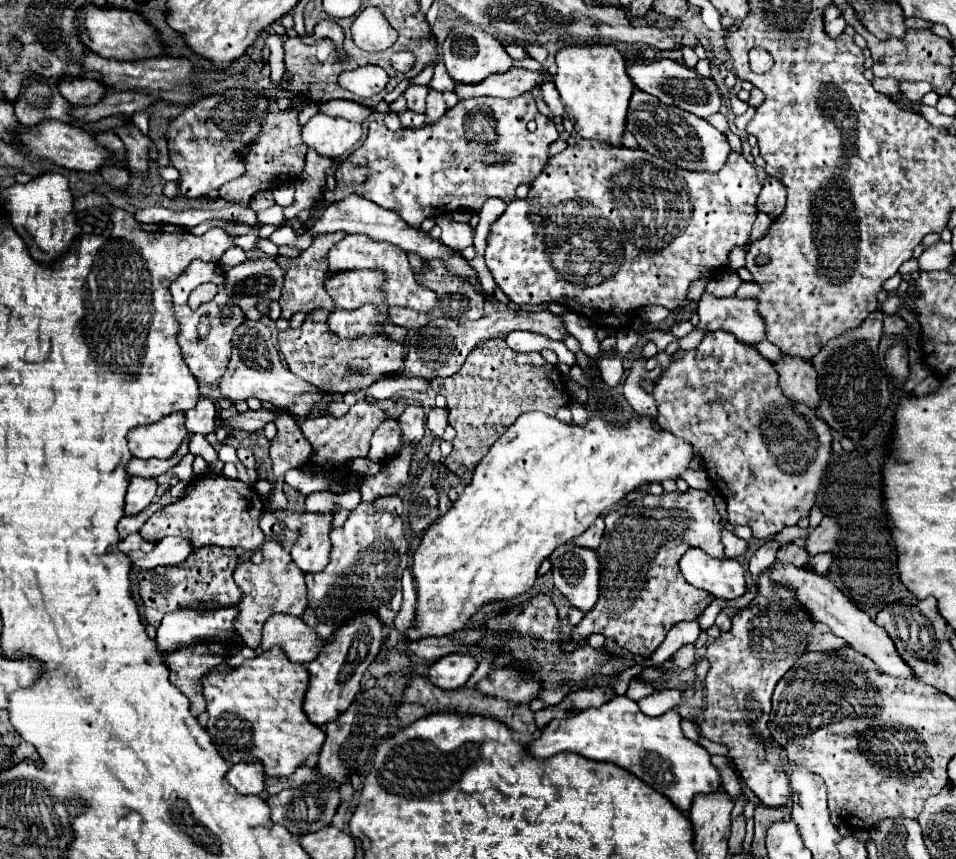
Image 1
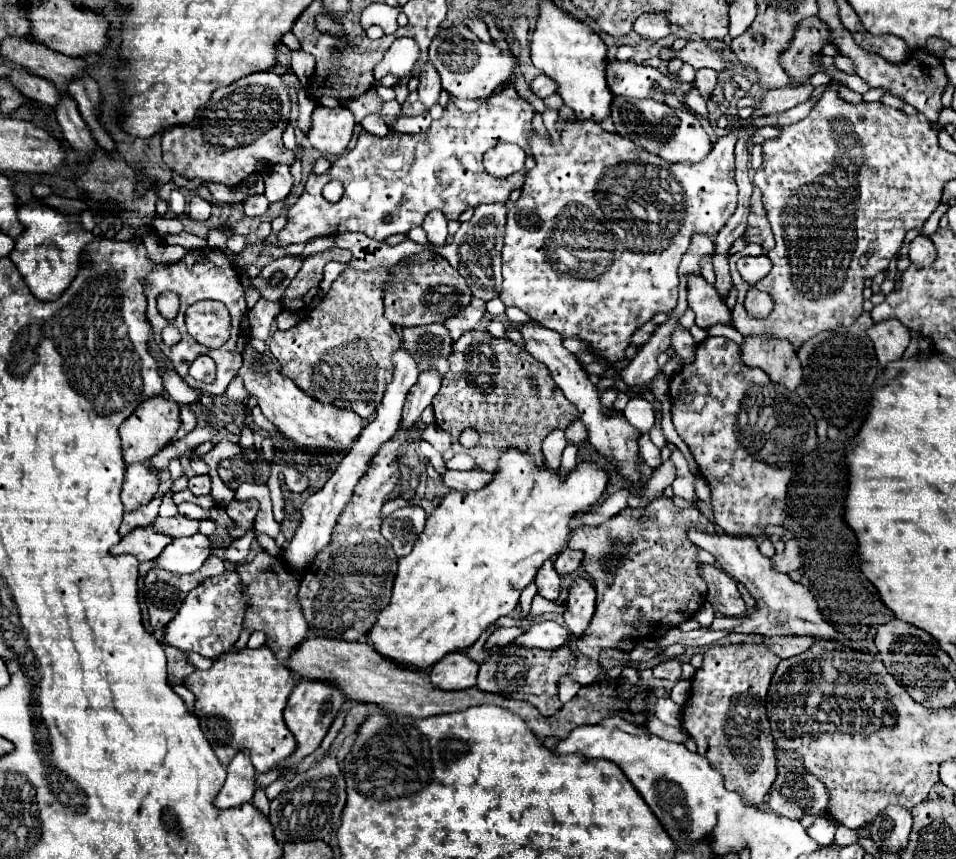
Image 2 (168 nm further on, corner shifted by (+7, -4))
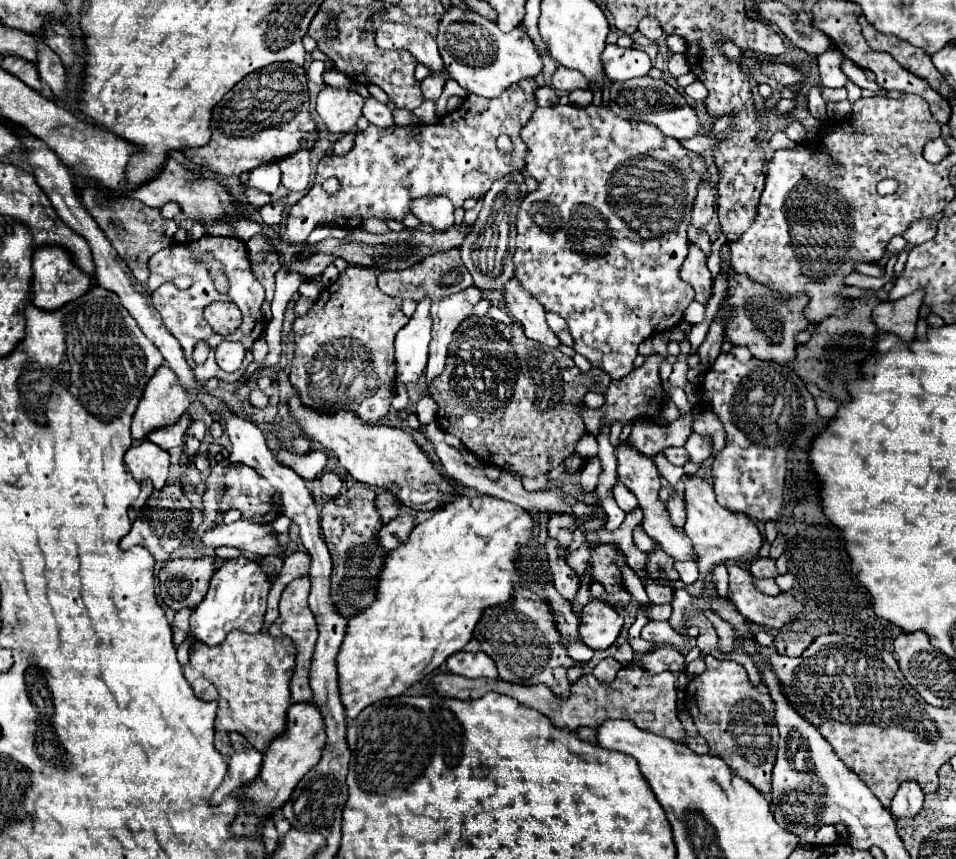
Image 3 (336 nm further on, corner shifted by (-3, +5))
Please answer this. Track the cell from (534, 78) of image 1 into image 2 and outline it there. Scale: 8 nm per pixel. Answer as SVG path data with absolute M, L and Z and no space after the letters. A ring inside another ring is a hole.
M540 74L540 76L536 76L536 78L534 78L534 82L532 82L530 90L532 90L536 96L546 98L546 96L550 96L550 94L556 94L556 92L558 92L558 84L556 84L556 82L552 82L552 78L548 78L546 74Z

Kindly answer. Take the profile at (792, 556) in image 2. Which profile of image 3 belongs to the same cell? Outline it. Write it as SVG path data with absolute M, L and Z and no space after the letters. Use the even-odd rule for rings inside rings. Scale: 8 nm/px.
M760 559L760 561L754 561L750 565L750 573L754 577L776 577L778 575L778 569L776 569L776 559Z

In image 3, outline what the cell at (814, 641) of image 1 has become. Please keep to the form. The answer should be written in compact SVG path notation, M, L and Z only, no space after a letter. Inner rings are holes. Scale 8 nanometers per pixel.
M778 631L774 635L774 647L782 655L798 657L804 653L804 649L814 641L810 633L800 633L800 631Z

